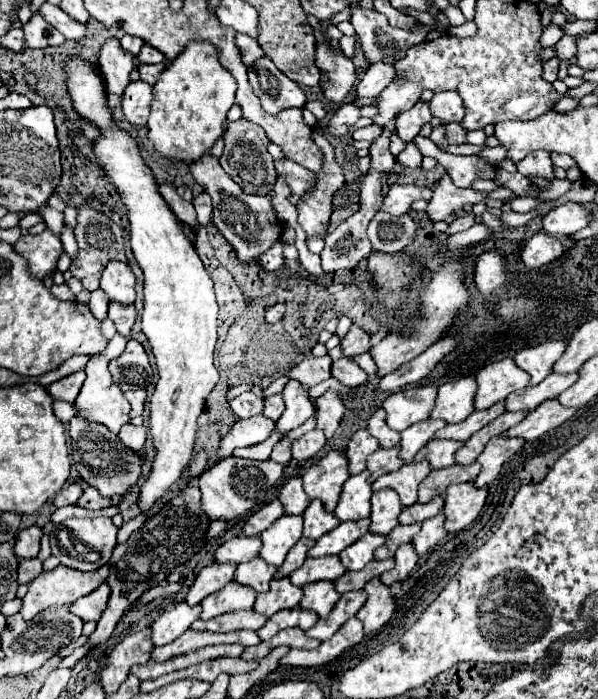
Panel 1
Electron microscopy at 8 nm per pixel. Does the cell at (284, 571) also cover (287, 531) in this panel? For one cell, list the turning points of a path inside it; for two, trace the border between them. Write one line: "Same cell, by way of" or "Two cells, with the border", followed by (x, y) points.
Two cells, with the border (277, 568), (284, 564), (288, 551), (303, 536)

